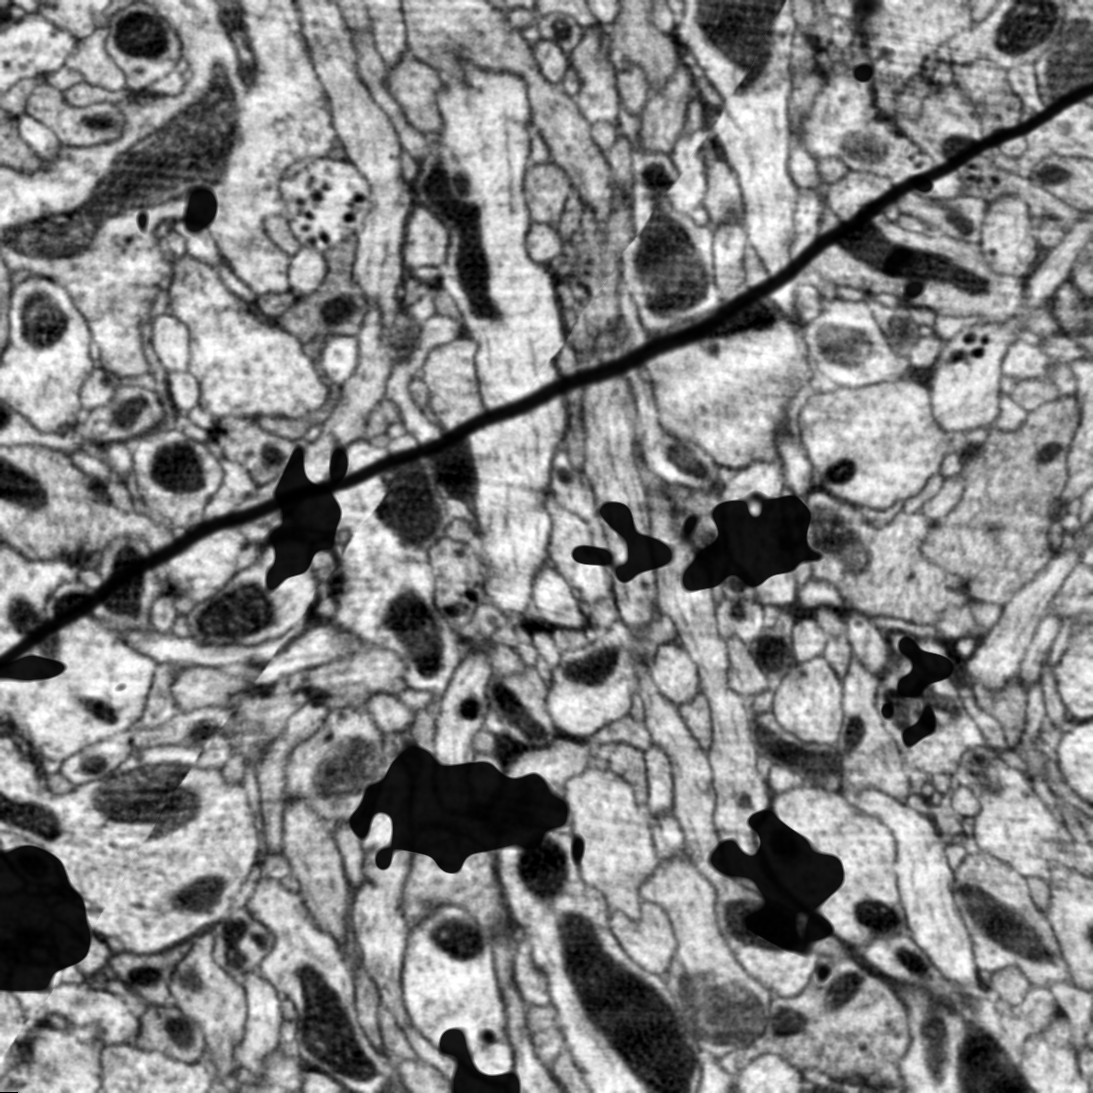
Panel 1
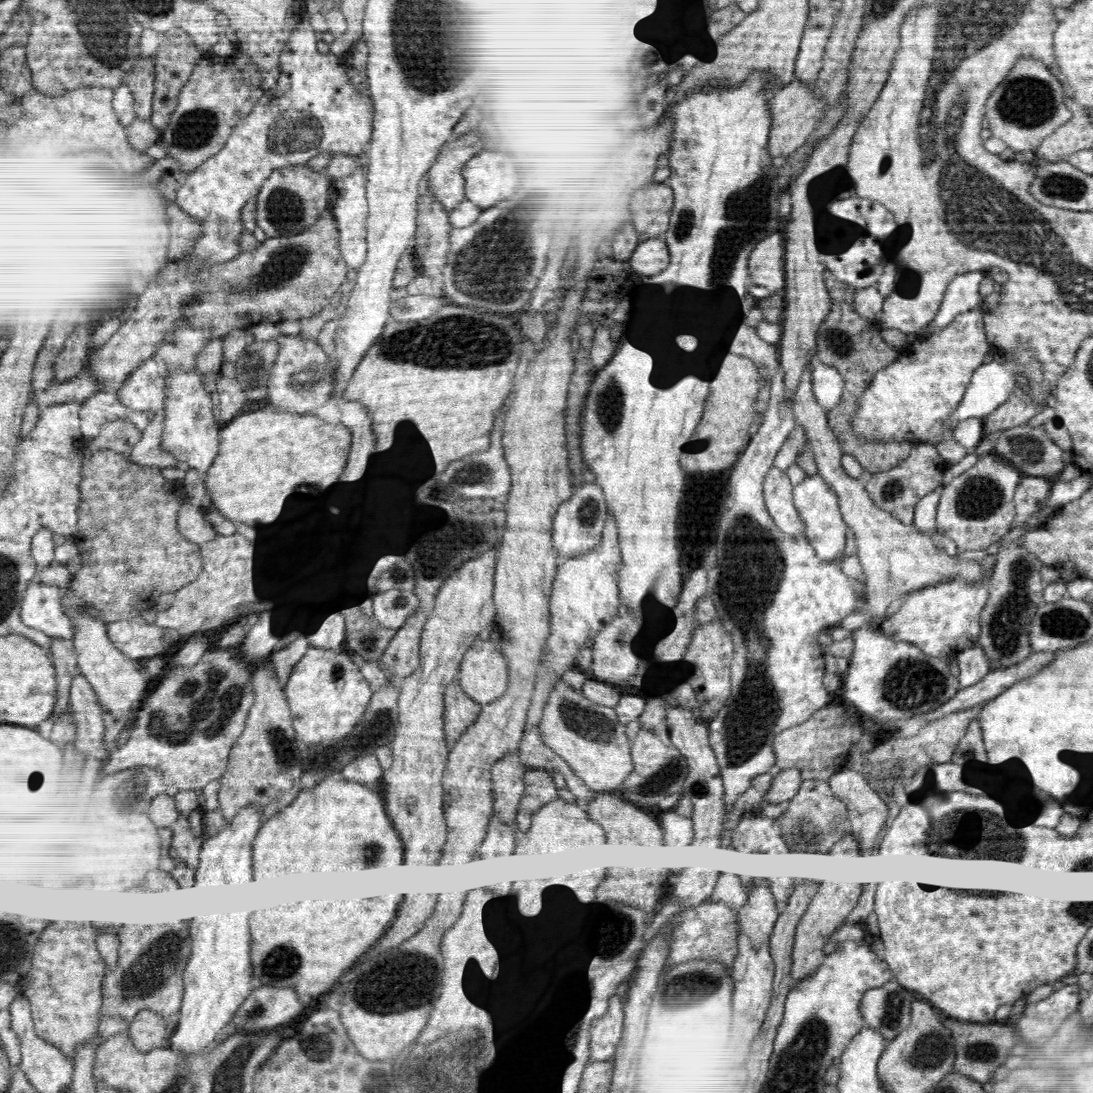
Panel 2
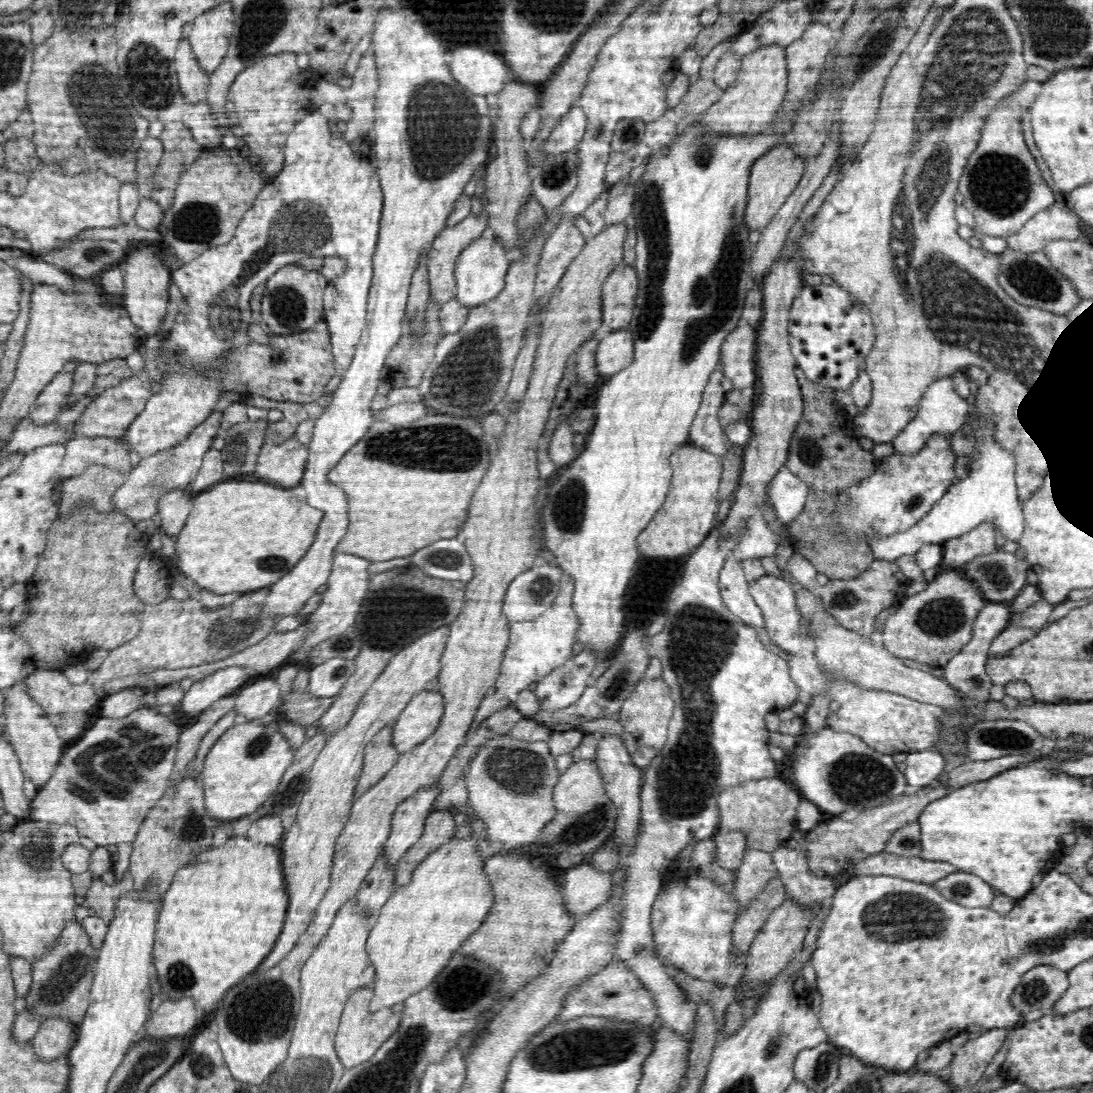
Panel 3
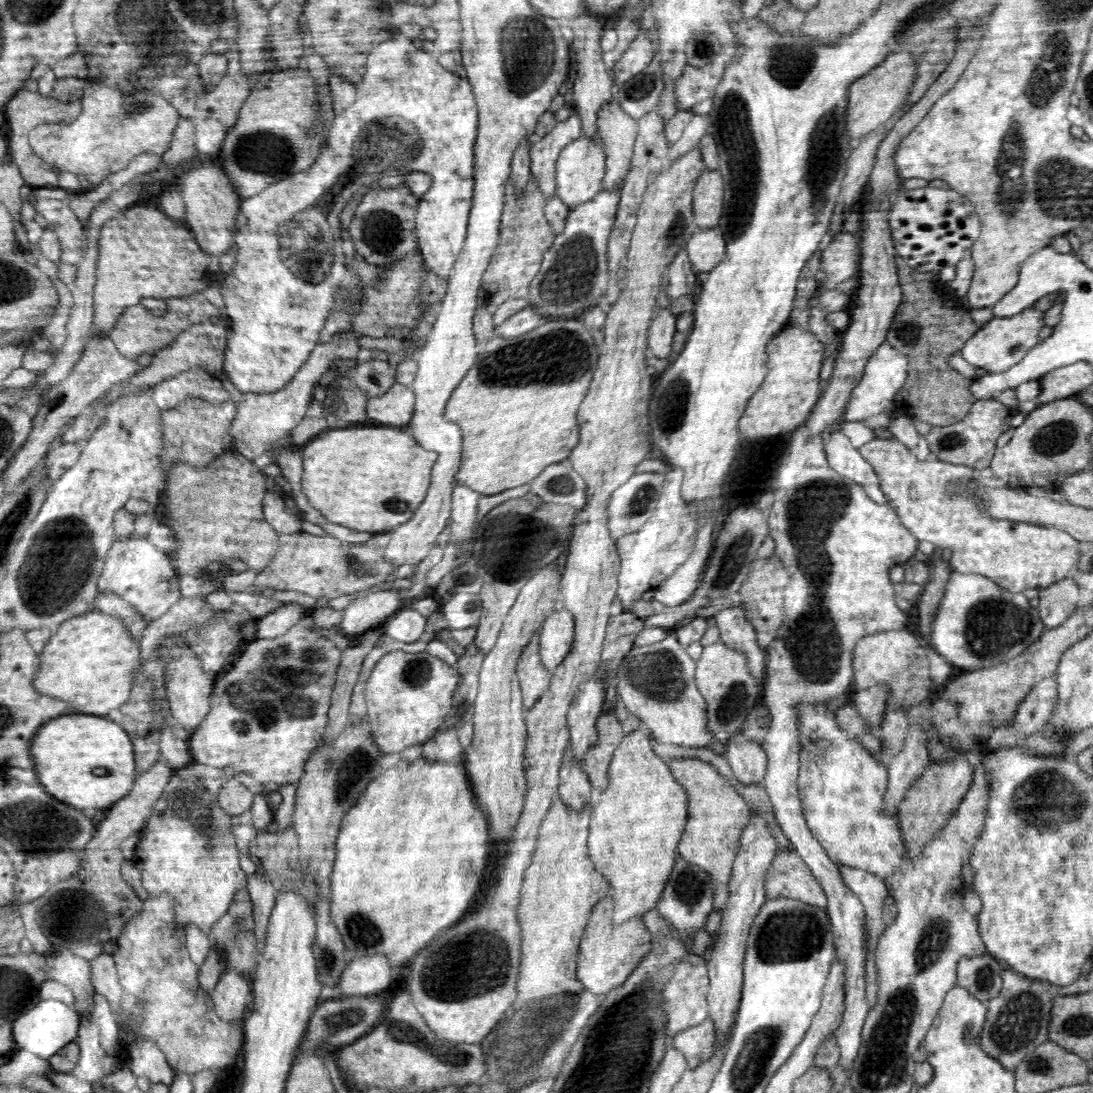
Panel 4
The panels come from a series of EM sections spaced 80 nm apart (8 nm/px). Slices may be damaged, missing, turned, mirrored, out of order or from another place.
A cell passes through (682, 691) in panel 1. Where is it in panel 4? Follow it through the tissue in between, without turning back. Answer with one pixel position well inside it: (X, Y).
(557, 633)

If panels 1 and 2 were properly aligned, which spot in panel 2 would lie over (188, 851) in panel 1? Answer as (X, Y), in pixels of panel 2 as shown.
(936, 914)

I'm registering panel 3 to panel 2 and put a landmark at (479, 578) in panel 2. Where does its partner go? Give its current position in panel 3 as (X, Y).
(430, 643)

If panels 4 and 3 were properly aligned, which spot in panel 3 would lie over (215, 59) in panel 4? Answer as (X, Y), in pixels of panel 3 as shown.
(157, 134)

